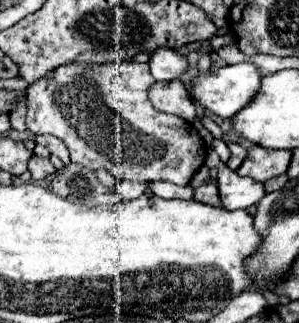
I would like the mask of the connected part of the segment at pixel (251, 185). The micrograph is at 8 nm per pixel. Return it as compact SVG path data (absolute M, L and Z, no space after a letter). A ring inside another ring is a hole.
M213 150L207 154L205 164L210 168L218 168L218 188L220 188L220 200L222 208L226 210L238 210L238 208L252 208L256 206L264 194L266 188L262 182L254 178L238 176L234 170L230 170Z

